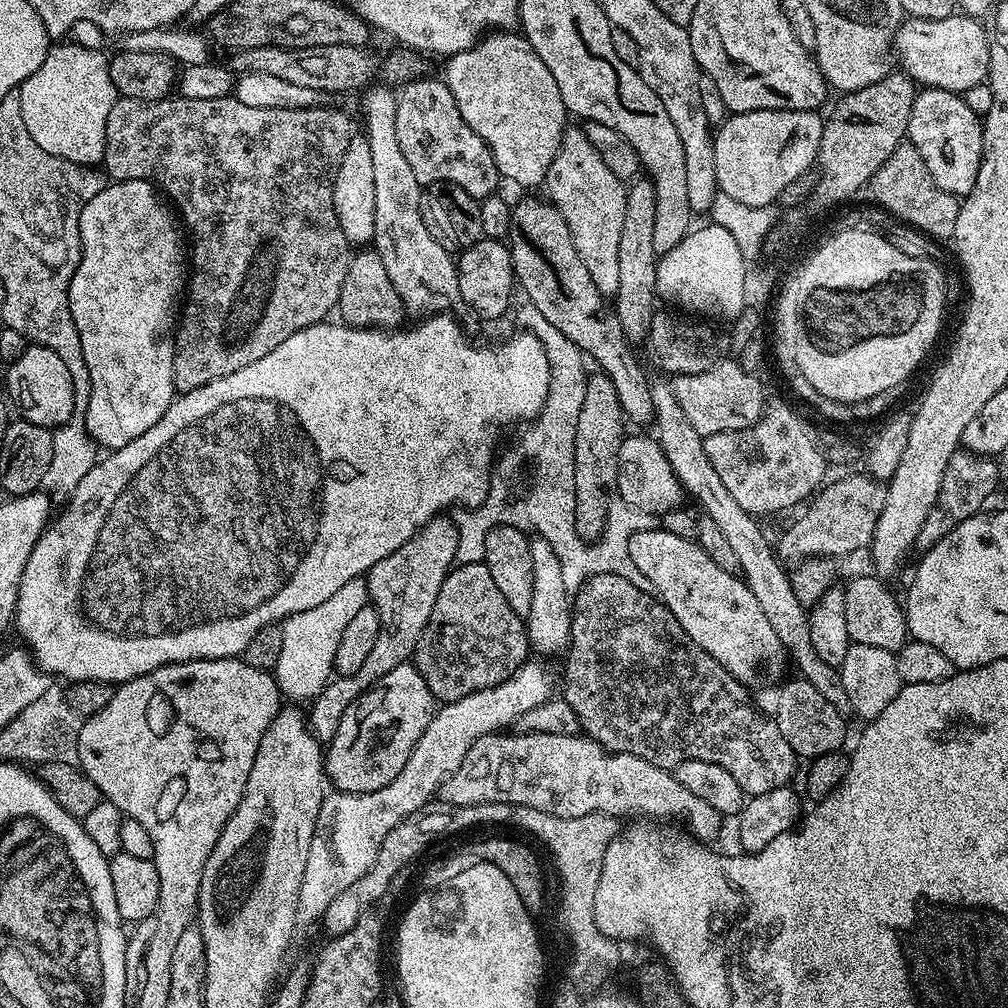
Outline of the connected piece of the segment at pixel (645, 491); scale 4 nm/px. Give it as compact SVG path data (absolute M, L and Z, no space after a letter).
M625 435L616 455L616 463L616 492L619 499L621 496L630 507L649 512L656 518L684 504L686 493L680 486L680 480L674 474L672 464L666 462L666 454L662 454L659 444L651 435Z

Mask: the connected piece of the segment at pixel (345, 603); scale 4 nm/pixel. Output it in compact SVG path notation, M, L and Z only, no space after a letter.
M364 576L354 578L342 586L342 590L319 606L310 606L298 614L287 617L282 624L282 654L274 669L276 684L280 687L281 697L292 702L311 702L328 685L334 676L334 654L338 654L338 641L341 640L346 626L358 610L369 607L368 581Z

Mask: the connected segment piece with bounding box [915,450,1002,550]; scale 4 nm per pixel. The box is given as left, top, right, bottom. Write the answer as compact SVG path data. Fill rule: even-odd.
M959 450L950 458L942 474L941 489L938 490L936 504L929 516L922 523L915 540L915 547L920 550L933 548L939 540L946 538L954 526L966 522L966 518L977 515L992 496L996 487L1001 487L999 463L991 456L979 456L967 450Z

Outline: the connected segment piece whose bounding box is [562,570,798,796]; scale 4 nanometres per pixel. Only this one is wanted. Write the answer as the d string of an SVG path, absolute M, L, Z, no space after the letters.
M600 570L589 575L581 584L584 585L581 586L580 593L577 596L575 593L572 604L572 639L569 640L566 649L568 665L564 668L562 699L570 702L570 706L574 706L574 714L578 714L578 722L583 735L587 736L589 740L598 742L608 752L637 755L638 758L644 758L646 762L653 763L654 766L662 769L675 769L676 765L686 762L687 759L701 759L703 762L712 762L728 770L742 791L748 796L766 794L766 790L785 787L791 781L788 779L791 778L792 771L796 768L798 757L796 753L790 750L790 742L786 742L782 738L775 719L771 715L763 716L748 701L748 692L744 689L747 687L735 676L730 675L714 657L706 654L706 650L702 650L690 639L686 630L682 630L682 626L676 621L674 614L670 614L670 610L665 604L661 604L655 595L649 594L643 587L640 589L639 583L632 583L626 578L616 577L606 570Z

